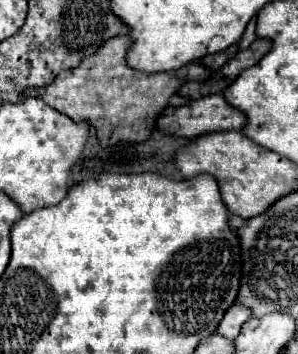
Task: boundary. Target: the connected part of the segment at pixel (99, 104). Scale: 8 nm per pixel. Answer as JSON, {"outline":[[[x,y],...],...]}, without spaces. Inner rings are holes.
{"outline":[[[116,36],[112,42],[104,42],[104,46],[78,68],[66,70],[44,88],[26,90],[26,96],[42,98],[48,106],[70,116],[74,122],[88,120],[96,128],[102,146],[112,146],[118,140],[144,142],[156,128],[156,118],[166,110],[170,96],[180,90],[182,78],[168,72],[148,74],[130,68],[126,62],[128,50],[130,36]]]}

